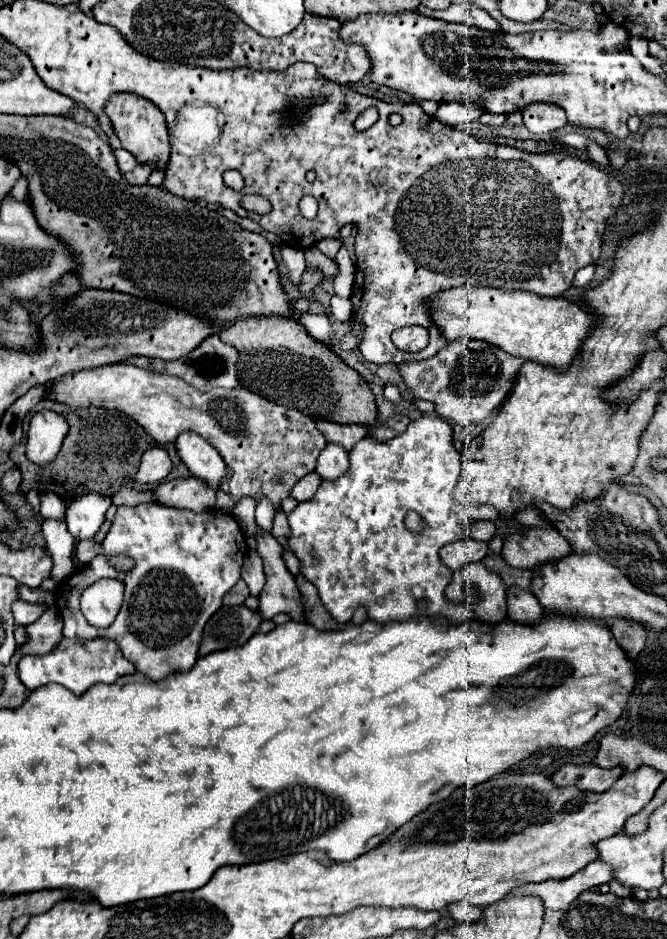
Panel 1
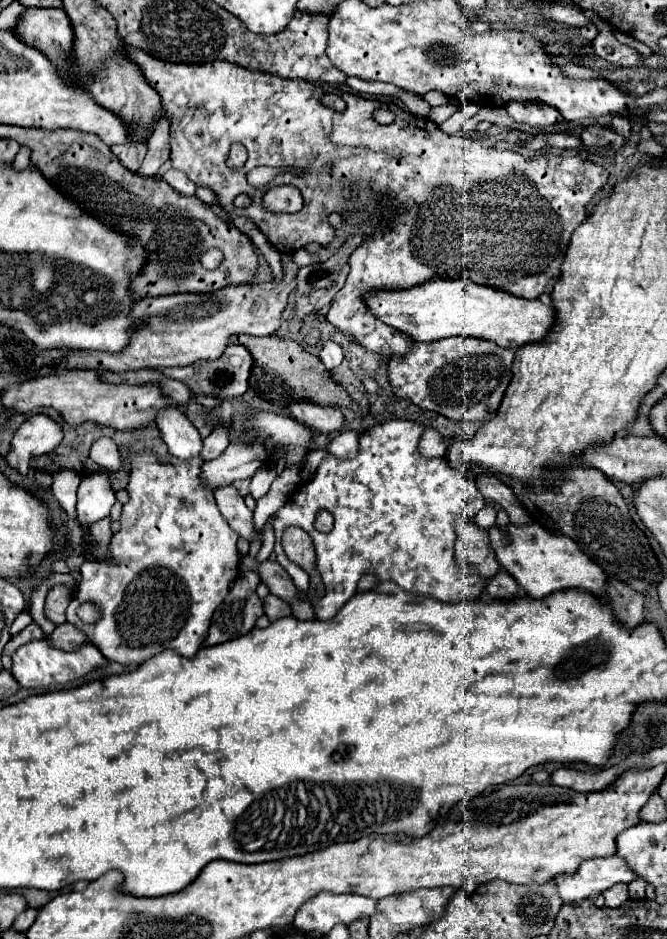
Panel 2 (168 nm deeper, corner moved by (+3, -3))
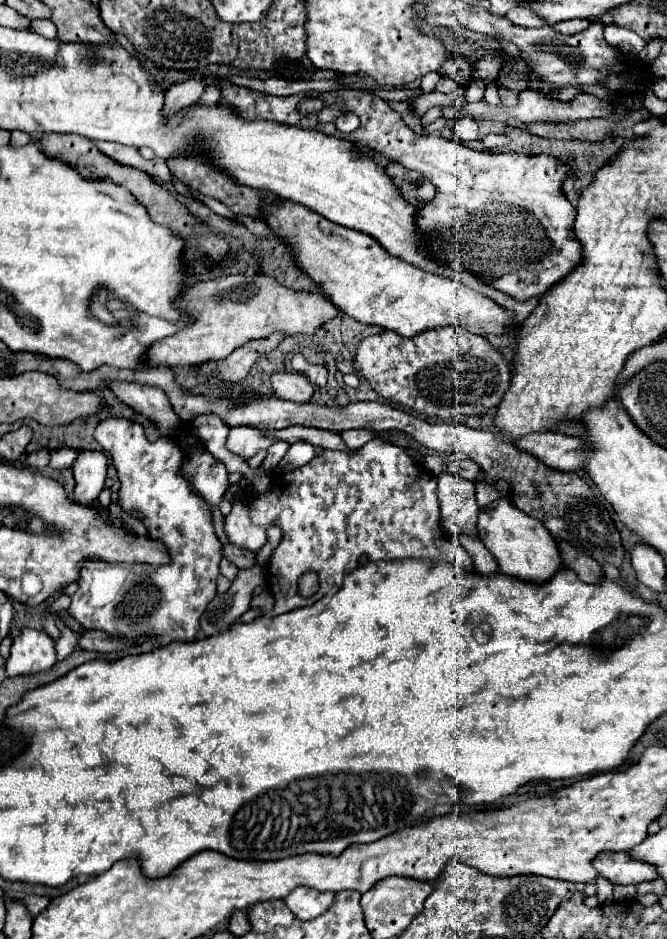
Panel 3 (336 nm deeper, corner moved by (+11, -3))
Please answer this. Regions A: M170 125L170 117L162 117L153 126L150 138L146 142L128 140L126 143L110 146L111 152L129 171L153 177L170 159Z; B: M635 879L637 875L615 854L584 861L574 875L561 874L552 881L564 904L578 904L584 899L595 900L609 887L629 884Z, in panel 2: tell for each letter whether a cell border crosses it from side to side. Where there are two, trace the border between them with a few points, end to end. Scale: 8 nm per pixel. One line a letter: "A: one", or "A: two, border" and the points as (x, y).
A: two, border (146, 142), (147, 150), (137, 169), (138, 171)
B: one

